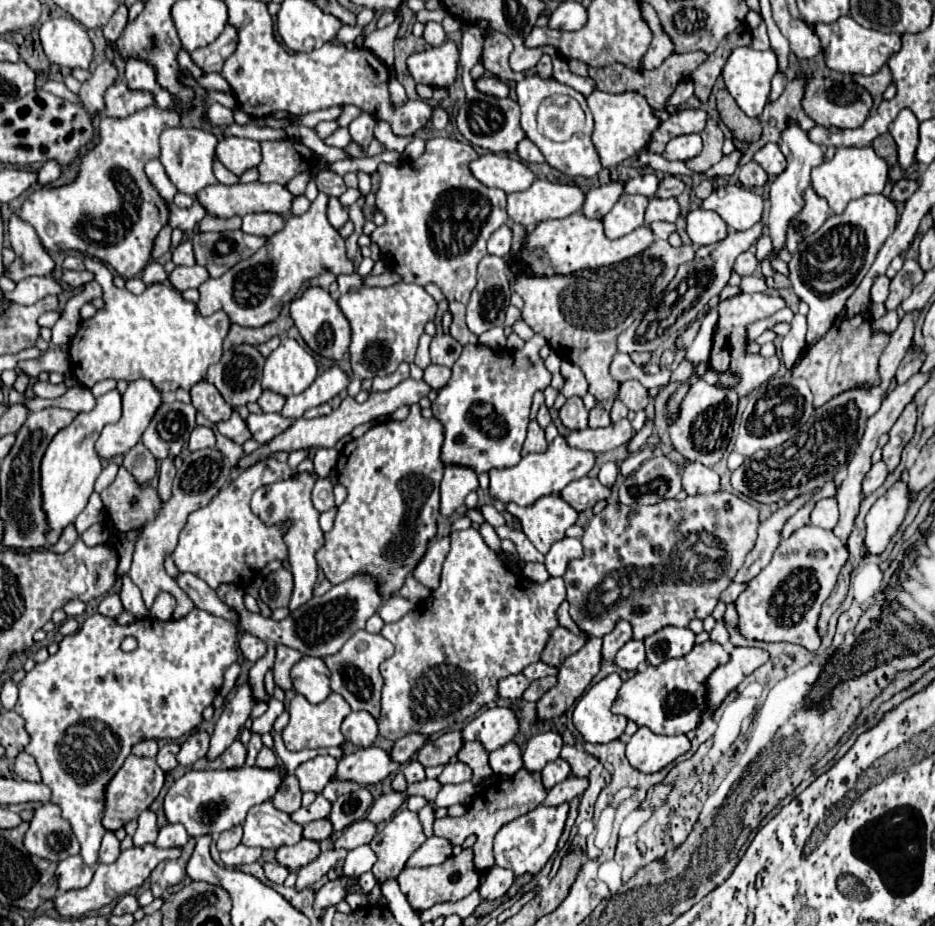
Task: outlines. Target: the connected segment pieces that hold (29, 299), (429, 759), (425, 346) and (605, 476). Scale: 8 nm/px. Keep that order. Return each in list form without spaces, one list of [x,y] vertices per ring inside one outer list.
[[[29,276],[21,282],[17,282],[13,292],[4,293],[4,299],[9,302],[17,302],[17,304],[25,304],[31,306],[37,300],[41,300],[43,296],[49,294],[61,294],[65,288],[61,282],[47,278],[47,276]]]
[[[447,730],[435,740],[427,740],[415,754],[415,760],[423,766],[439,766],[447,764],[449,758],[455,758],[459,748],[463,746],[459,730]]]
[[[423,334],[423,336],[421,336],[421,342],[419,342],[417,356],[415,356],[415,364],[417,364],[419,368],[423,368],[423,370],[431,364],[431,360],[429,360],[429,342],[431,342],[431,336]]]
[[[607,462],[601,466],[601,472],[599,472],[599,482],[607,488],[613,488],[615,480],[617,480],[617,474],[619,474],[619,466],[613,464],[613,462]]]

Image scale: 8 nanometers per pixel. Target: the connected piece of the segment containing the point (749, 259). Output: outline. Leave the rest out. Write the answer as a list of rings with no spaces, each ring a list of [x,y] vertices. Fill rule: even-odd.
[[[743,252],[737,260],[735,260],[735,264],[733,264],[733,270],[739,274],[739,276],[751,276],[753,272],[755,272],[755,268],[757,268],[757,258],[755,258],[755,254],[753,252]]]

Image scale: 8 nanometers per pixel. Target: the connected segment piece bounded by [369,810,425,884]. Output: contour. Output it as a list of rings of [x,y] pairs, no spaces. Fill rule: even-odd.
[[[401,810],[399,814],[395,814],[369,844],[377,854],[377,862],[373,866],[377,882],[383,884],[387,878],[397,878],[405,868],[409,856],[423,842],[425,834],[417,814],[413,814],[411,810]],[[381,838],[385,838],[385,844],[381,844]]]

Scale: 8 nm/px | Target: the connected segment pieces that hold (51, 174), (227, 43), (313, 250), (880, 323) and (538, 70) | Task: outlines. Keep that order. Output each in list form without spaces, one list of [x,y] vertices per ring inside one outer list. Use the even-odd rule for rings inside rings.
[[[45,162],[45,164],[41,166],[41,170],[39,170],[37,182],[39,182],[41,186],[47,186],[47,184],[55,182],[59,176],[61,176],[61,168],[59,168],[59,164],[57,164],[57,162]]]
[[[227,24],[221,36],[213,44],[193,50],[191,60],[203,70],[203,74],[221,72],[223,62],[235,52],[235,48],[237,48],[237,30]]]
[[[319,192],[311,208],[301,216],[289,216],[285,228],[265,240],[265,244],[249,258],[237,262],[219,278],[209,278],[199,286],[197,310],[201,316],[211,316],[223,310],[233,324],[259,328],[275,320],[283,304],[291,302],[305,280],[317,278],[323,270],[333,274],[353,274],[353,262],[345,256],[345,240],[327,220],[329,196]]]
[[[887,312],[883,318],[871,320],[871,328],[873,328],[873,332],[879,330],[879,332],[885,332],[885,334],[891,334],[891,332],[895,332],[897,322],[899,322],[897,312]]]
[[[543,54],[539,64],[529,72],[533,76],[541,76],[541,78],[551,78],[551,72],[553,72],[553,64],[551,64],[551,56],[549,54]]]

